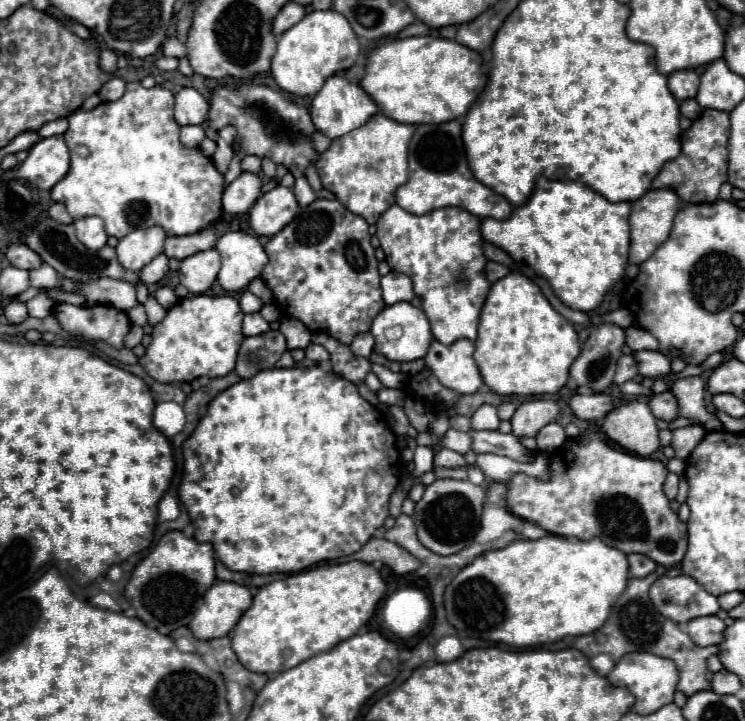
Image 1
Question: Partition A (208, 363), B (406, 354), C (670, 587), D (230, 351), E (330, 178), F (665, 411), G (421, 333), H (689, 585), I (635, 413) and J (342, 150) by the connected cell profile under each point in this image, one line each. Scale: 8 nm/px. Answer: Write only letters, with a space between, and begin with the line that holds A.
A D
B G
C H
E J
F
I

